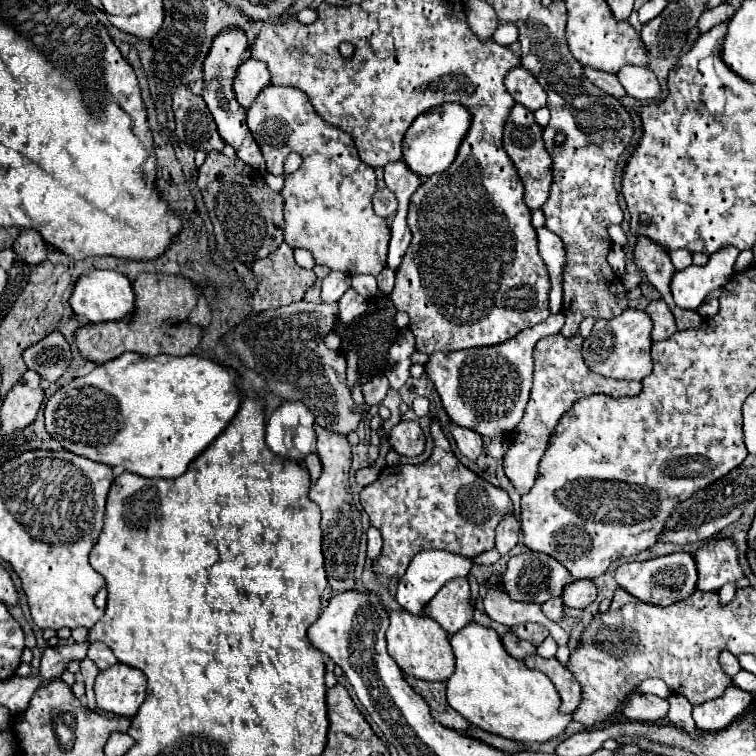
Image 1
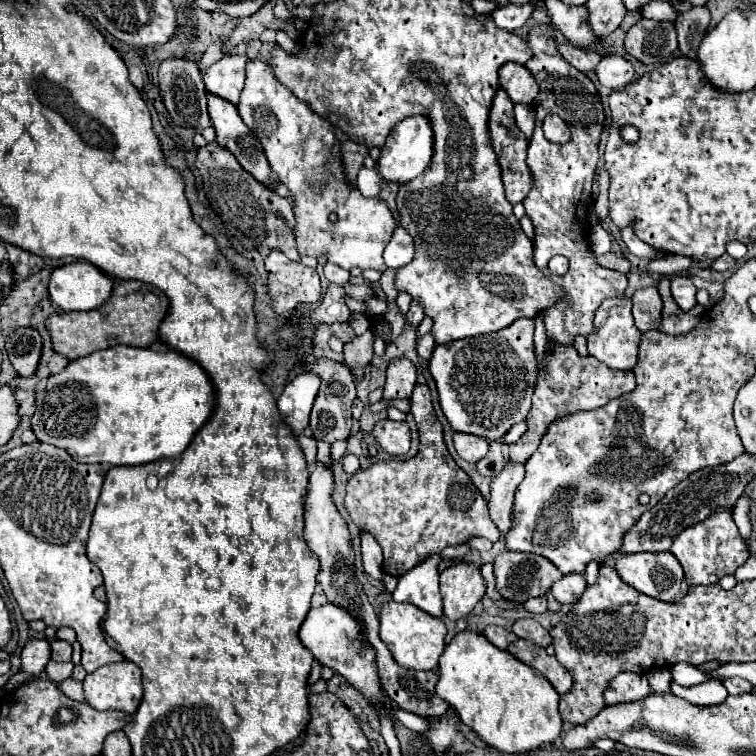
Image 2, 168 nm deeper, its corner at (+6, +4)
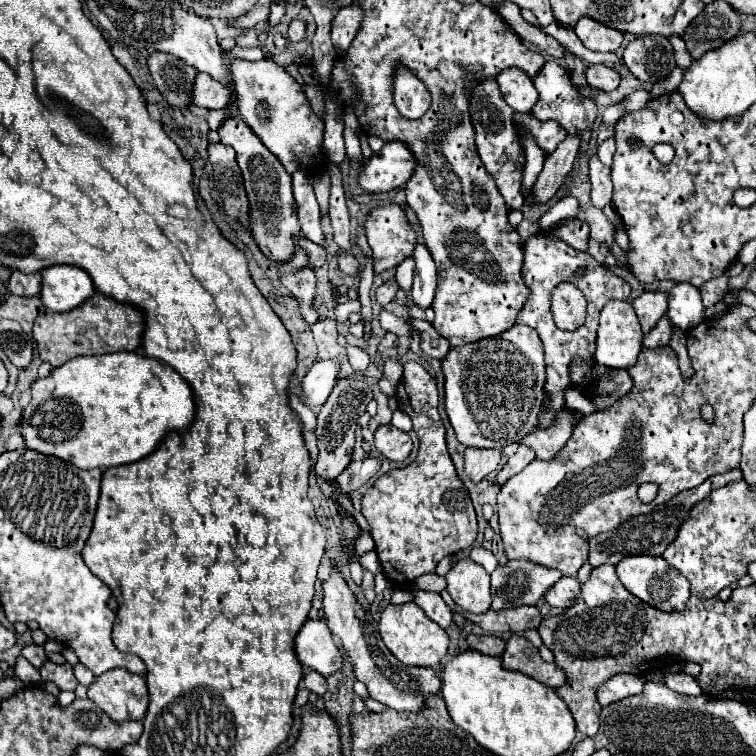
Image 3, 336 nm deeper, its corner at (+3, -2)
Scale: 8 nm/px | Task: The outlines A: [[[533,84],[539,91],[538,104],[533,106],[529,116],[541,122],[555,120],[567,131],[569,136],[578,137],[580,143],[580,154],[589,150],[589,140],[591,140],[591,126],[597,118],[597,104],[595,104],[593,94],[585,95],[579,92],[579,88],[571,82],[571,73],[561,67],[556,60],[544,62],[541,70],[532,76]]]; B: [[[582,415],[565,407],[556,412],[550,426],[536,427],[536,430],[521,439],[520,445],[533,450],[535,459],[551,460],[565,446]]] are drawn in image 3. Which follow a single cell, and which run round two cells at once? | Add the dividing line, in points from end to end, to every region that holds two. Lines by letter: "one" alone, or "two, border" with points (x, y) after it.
A: one
B: one

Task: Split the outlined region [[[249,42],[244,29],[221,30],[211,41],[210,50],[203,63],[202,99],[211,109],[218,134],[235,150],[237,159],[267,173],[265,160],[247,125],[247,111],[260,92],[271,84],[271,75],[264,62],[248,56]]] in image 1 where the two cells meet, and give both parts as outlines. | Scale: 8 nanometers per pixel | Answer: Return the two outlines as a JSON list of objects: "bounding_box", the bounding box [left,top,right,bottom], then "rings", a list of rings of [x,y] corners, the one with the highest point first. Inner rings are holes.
[{"bounding_box":[202,28,267,173],"rings":[[[229,28],[221,30],[220,33],[211,41],[210,50],[203,63],[203,83],[202,99],[206,106],[211,109],[214,117],[218,134],[225,143],[228,143],[235,150],[237,159],[246,162],[249,166],[259,170],[261,173],[267,173],[265,160],[260,152],[260,147],[256,144],[254,137],[250,133],[247,125],[247,111],[236,101],[234,93],[234,79],[238,67],[248,56],[249,42],[244,29]]]},{"bounding_box":[234,56,271,111],"rings":[[[246,56],[238,67],[234,79],[236,101],[248,111],[260,92],[267,88],[269,84],[271,84],[271,75],[268,66],[265,66],[264,62]]]}]

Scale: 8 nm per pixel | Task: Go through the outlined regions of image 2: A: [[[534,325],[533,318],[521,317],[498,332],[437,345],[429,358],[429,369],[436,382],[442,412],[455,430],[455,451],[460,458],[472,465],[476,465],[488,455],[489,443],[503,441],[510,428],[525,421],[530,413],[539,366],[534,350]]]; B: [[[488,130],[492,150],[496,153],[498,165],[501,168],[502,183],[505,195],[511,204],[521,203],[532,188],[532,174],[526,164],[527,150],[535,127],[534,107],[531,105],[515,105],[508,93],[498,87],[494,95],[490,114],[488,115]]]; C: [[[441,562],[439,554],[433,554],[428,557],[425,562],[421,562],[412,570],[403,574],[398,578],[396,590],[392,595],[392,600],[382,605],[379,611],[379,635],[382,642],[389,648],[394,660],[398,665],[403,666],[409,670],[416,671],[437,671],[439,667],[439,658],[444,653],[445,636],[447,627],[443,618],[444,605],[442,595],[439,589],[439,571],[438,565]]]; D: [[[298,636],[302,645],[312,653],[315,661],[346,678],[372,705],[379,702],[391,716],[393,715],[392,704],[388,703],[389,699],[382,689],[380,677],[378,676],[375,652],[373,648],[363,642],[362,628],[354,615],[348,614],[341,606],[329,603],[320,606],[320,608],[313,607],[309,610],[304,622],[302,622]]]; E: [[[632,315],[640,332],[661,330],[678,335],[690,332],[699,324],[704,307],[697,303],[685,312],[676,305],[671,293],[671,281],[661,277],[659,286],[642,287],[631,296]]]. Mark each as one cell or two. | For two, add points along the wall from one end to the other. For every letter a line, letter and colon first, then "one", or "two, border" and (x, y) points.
A: two, border (455, 432), (460, 431), (481, 436), (489, 442)
B: two, border (515, 105), (512, 108), (513, 118), (521, 134), (528, 141)
C: two, border (392, 599), (399, 602), (413, 603), (428, 613), (442, 618)
D: one
E: two, border (657, 287), (662, 303), (661, 319), (658, 328)

